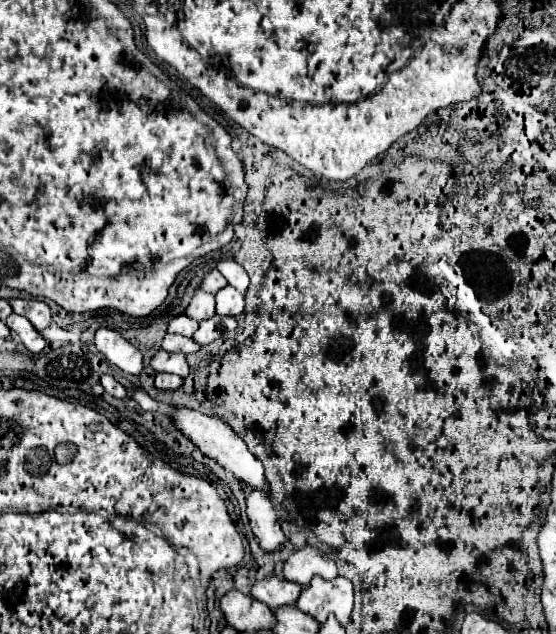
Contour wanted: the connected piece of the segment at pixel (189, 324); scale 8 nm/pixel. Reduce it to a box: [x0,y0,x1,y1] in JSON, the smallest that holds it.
[168,314,198,336]

